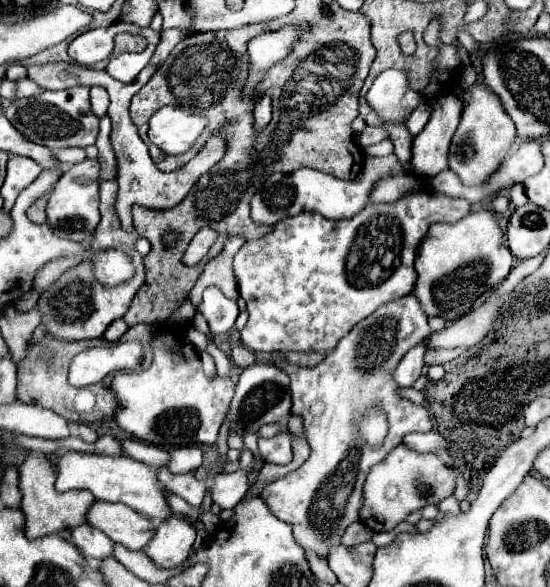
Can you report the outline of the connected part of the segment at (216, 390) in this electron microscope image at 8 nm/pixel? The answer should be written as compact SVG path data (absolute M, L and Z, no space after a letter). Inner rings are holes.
M185 330L158 331L150 369L120 373L112 379L112 389L118 395L116 421L120 429L132 437L156 445L214 445L228 405L234 397L234 383L220 375L214 379L206 377L194 345L184 337ZM188 433L192 435L188 437Z

